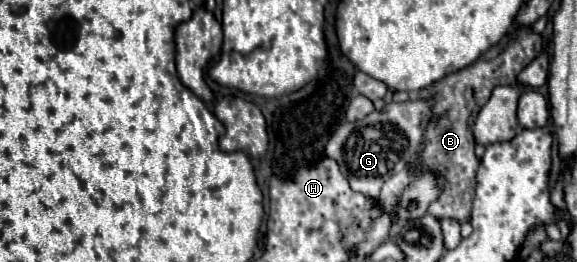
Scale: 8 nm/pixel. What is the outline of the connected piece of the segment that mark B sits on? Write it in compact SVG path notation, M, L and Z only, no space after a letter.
M524 30L504 54L492 56L492 58L480 58L472 66L448 74L446 78L434 82L430 88L424 88L418 92L418 98L422 100L434 100L432 106L432 118L424 130L422 144L424 150L420 158L412 164L412 168L422 170L422 172L434 172L444 178L442 192L428 206L428 214L434 218L452 218L458 222L466 222L470 218L472 210L472 200L474 200L474 188L476 188L476 168L478 168L478 158L474 154L474 138L472 138L472 122L476 120L478 110L488 102L492 90L498 84L514 84L516 76L520 74L522 68L526 68L538 54L542 52L542 38L534 30Z

